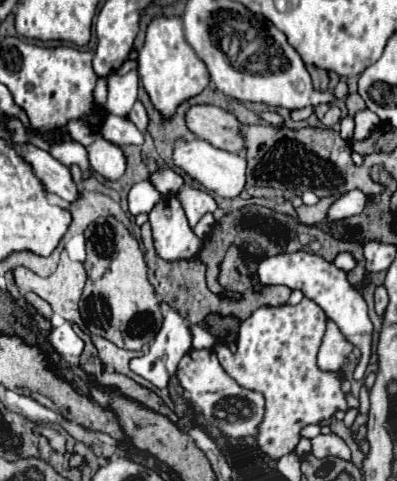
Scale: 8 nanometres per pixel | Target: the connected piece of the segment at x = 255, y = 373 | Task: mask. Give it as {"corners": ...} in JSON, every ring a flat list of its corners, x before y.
{"corners":[[307,297,297,305,263,305,251,317,241,321,235,353,221,343,215,347,223,369,241,387,265,397,265,415,263,423,259,423,255,443,275,463,283,455,295,451,303,427,319,425,333,417,335,411,349,409,339,377,317,367,317,351,325,333,325,323,327,317,323,315,323,309]]}

